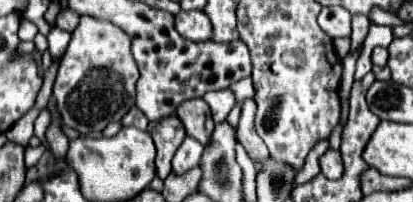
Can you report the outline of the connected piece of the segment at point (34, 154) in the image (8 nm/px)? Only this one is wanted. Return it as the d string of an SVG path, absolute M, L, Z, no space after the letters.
M42 144L37 147L32 147L30 145L26 146L25 150L25 166L27 168L32 167L39 161L44 152L46 151L46 147Z

